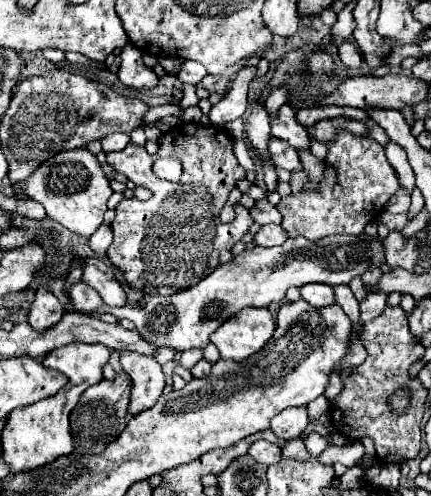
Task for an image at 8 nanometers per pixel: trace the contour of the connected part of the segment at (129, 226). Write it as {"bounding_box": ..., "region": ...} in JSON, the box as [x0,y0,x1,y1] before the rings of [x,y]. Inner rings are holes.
{"bounding_box":[107,123,253,295],"region":[[[179,123],[171,131],[175,131],[175,133],[165,133],[161,137],[161,141],[159,141],[161,147],[159,147],[157,155],[149,155],[145,151],[145,147],[137,147],[133,143],[129,143],[123,151],[107,155],[107,163],[111,167],[115,167],[123,175],[127,175],[127,179],[131,179],[135,185],[147,187],[153,191],[153,197],[149,201],[123,199],[115,207],[117,215],[111,223],[113,243],[107,249],[109,261],[123,271],[123,277],[129,283],[129,287],[143,291],[143,293],[169,295],[169,293],[177,291],[177,283],[187,281],[189,285],[195,285],[197,281],[205,279],[205,275],[213,273],[213,269],[235,259],[235,255],[231,251],[233,245],[237,241],[241,241],[249,233],[249,227],[253,225],[253,219],[243,205],[235,205],[235,213],[237,213],[235,221],[221,223],[221,219],[219,219],[219,211],[227,203],[227,193],[235,187],[237,179],[245,177],[245,169],[237,163],[237,159],[233,155],[233,141],[225,133],[225,129],[215,127],[215,125],[203,127],[199,123]],[[157,157],[179,157],[181,159],[183,177],[179,183],[163,181],[153,175],[151,165],[157,161]]]}

